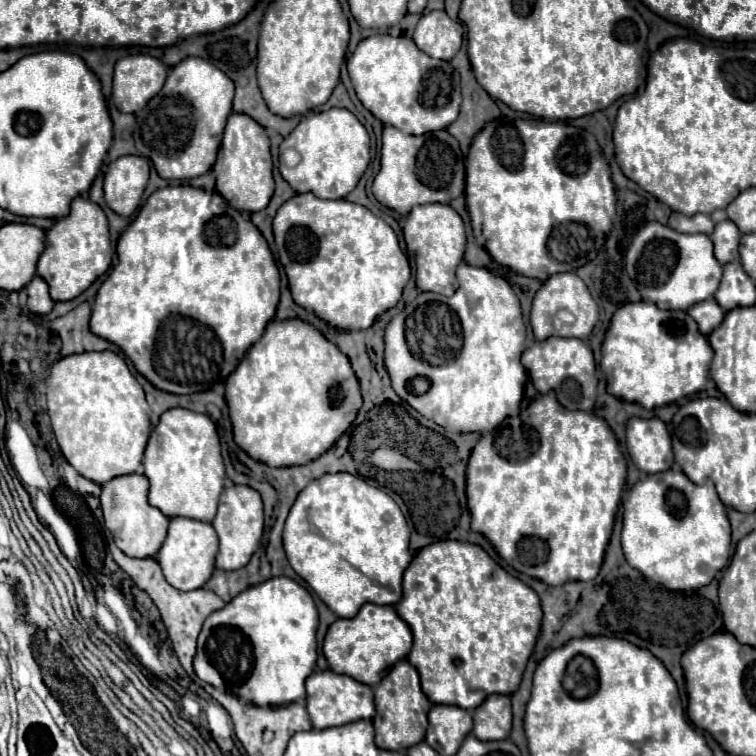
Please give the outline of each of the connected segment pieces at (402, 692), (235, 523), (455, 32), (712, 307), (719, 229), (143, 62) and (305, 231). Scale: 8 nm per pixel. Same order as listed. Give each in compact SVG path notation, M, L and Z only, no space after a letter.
M407 659L395 663L395 667L381 679L381 683L375 685L373 693L375 693L375 709L377 709L373 717L375 743L381 749L405 751L407 747L425 739L427 711L431 709L431 701L421 691L419 673Z
M227 485L219 499L219 509L215 519L211 521L213 529L219 535L219 553L217 567L225 571L241 569L249 563L251 555L257 551L261 533L263 533L263 503L261 495L249 485Z
M431 11L421 15L413 41L423 53L451 61L463 43L463 27L445 11Z
M715 299L697 303L687 313L699 323L699 331L703 331L703 335L709 335L715 327L719 327L725 317L725 311L719 307L719 303L715 303Z
M729 219L717 223L715 231L709 237L711 237L713 245L715 245L715 257L719 259L721 265L729 263L731 259L739 259L737 245L739 245L741 231L735 227L735 223L731 223Z
M127 55L115 63L113 103L123 113L135 113L157 95L167 79L167 65L153 55Z
M313 193L295 195L279 207L273 219L273 233L279 263L287 273L295 303L313 311L319 319L337 329L369 329L381 313L397 305L403 287L411 277L407 255L401 251L395 231L367 207L345 199L327 201L315 197Z

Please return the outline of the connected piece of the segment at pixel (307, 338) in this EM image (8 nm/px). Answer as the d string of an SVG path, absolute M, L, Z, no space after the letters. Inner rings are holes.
M297 317L283 321L273 319L267 325L263 337L247 351L237 369L227 377L225 399L235 431L235 443L253 459L267 463L269 467L305 465L317 459L345 433L361 407L359 383L349 359L339 351L337 345L327 341L317 327ZM335 391L343 395L337 405L333 403Z

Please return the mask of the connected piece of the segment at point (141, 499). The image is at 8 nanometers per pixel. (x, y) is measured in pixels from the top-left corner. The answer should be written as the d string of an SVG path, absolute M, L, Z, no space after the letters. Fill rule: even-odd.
M139 473L113 477L111 481L103 483L101 489L103 489L101 491L101 509L105 515L105 525L111 531L115 545L125 555L131 555L137 559L155 557L167 535L169 517L165 517L157 507L151 507L147 503L147 489L149 489L147 477Z

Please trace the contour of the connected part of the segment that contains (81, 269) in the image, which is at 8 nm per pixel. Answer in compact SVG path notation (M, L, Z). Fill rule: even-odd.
M83 197L71 201L71 213L59 219L49 231L45 251L39 257L37 273L47 281L53 301L67 301L81 295L97 277L101 277L113 259L107 217L103 209Z

